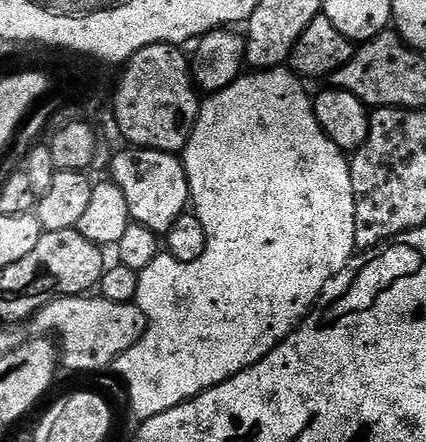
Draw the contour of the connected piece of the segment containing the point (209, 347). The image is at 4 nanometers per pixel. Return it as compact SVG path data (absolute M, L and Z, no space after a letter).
M284 66L256 70L241 75L230 87L211 93L200 105L200 117L194 126L192 137L188 139L188 145L183 150L182 159L188 175L191 207L202 222L202 230L206 230L206 254L202 254L198 262L189 264L162 254L154 258L154 262L150 262L146 270L139 272L138 294L134 302L140 307L142 314L146 314L148 329L137 344L130 346L126 354L117 358L114 365L114 372L124 379L124 384L128 387L128 404L137 416L137 421L143 422L158 414L166 414L166 410L174 410L174 406L185 404L266 358L266 354L273 352L312 311L332 277L352 263L353 255L357 251L354 238L356 199L352 185L352 166L346 153L322 130L316 117L313 97L310 92L308 96L307 90L299 83L303 84L291 69Z

